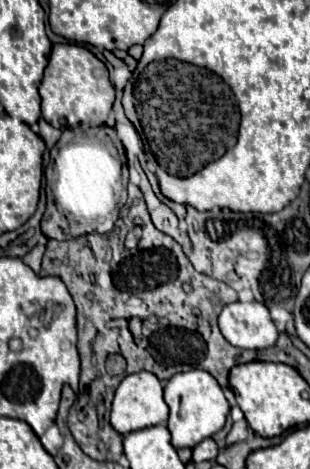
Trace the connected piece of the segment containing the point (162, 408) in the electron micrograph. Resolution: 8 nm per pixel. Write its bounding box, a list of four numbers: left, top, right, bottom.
[110,371,168,435]

